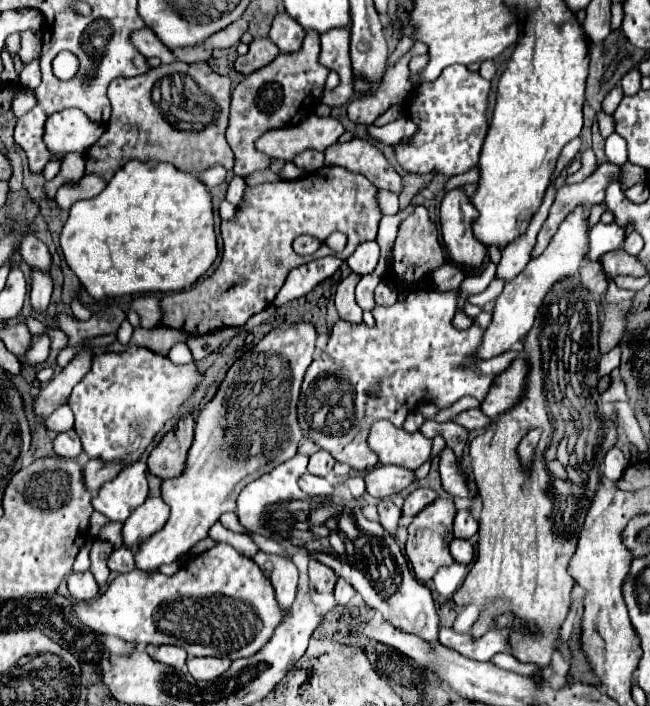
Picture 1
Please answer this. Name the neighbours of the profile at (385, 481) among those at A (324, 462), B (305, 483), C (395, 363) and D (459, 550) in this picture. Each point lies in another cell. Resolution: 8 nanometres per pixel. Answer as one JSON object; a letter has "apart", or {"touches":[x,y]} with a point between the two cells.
{"A":"apart","B":"apart","C":{"touches":[368,469]},"D":"apart"}

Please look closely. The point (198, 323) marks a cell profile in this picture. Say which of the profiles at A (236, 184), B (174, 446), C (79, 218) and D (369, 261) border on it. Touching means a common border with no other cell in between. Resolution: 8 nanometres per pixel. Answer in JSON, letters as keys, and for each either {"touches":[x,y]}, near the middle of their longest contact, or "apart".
{"A":{"touches":[242,196]},"B":"apart","C":{"touches":[183,289]},"D":{"touches":[358,245]}}

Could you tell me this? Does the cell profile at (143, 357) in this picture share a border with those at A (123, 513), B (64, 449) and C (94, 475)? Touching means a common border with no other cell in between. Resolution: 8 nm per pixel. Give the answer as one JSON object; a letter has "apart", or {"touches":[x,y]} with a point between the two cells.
{"A":{"touches":[131,463]},"B":{"touches":[79,439]},"C":{"touches":[108,462]}}

